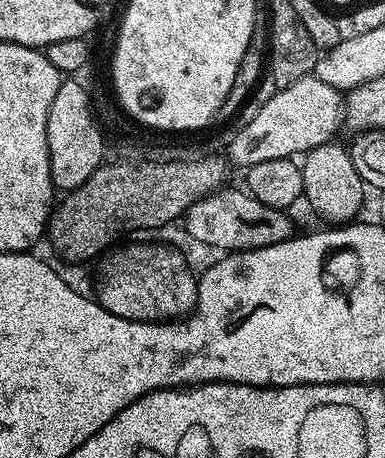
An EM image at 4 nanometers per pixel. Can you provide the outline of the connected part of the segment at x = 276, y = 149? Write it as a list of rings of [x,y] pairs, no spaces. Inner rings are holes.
[[[314,75],[298,79],[285,89],[276,89],[273,94],[265,99],[264,106],[257,108],[255,117],[240,125],[236,138],[229,143],[226,157],[233,166],[251,167],[266,163],[266,159],[299,158],[314,147],[329,144],[340,125],[342,129],[345,124],[345,94]]]

